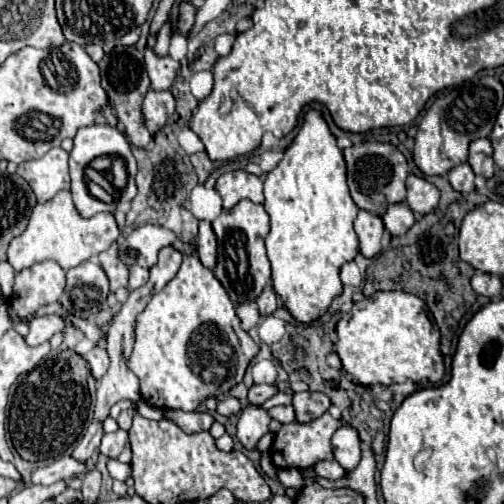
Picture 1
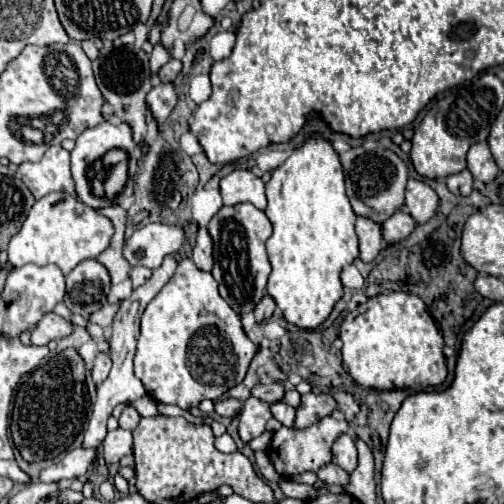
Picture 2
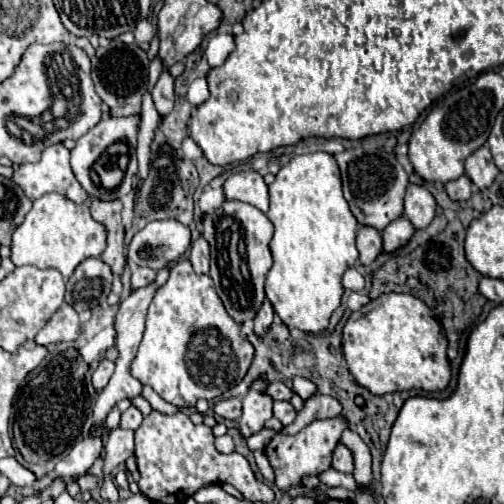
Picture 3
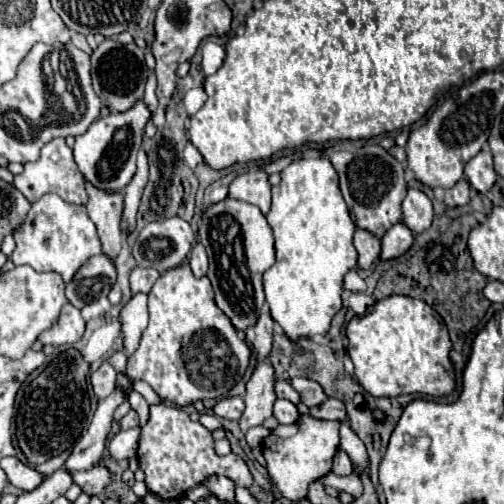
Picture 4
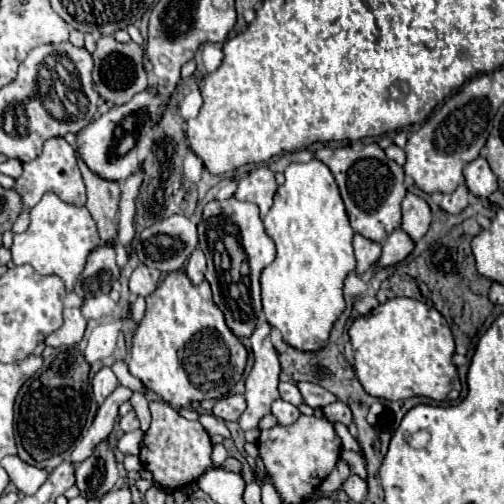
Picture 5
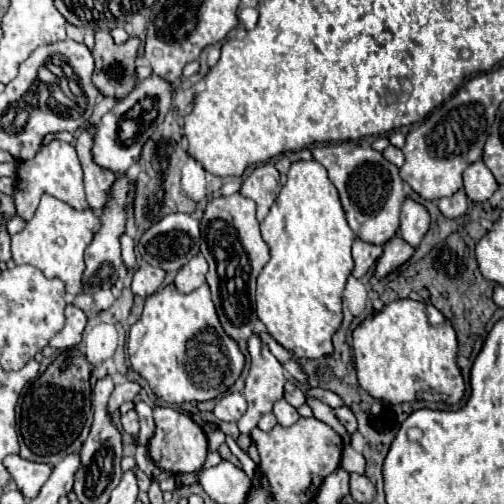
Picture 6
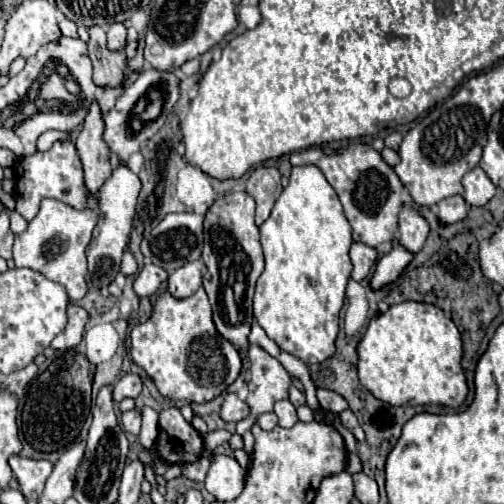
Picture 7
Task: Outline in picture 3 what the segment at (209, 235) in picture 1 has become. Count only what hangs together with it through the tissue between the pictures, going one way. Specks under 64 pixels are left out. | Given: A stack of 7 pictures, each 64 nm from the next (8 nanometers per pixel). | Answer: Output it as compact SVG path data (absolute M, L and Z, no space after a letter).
M200 236L190 250L190 262L194 266L196 274L208 274L208 242Z

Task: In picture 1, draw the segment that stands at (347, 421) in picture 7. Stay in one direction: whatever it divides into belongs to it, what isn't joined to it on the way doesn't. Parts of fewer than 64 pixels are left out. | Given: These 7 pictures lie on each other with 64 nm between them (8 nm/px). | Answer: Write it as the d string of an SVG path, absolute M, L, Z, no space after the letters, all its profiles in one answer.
M298 392L294 394L294 410L296 410L296 422L308 424L316 418L320 418L330 408L330 398L322 392Z

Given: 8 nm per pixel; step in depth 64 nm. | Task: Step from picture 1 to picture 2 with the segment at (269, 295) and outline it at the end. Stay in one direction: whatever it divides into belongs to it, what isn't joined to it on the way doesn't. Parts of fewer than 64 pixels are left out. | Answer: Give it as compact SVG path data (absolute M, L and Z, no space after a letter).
M264 296L264 298L262 298L262 302L260 302L260 304L256 306L256 310L254 310L256 322L264 322L266 318L272 318L272 314L274 314L274 308L276 308L274 300L272 300L270 296Z

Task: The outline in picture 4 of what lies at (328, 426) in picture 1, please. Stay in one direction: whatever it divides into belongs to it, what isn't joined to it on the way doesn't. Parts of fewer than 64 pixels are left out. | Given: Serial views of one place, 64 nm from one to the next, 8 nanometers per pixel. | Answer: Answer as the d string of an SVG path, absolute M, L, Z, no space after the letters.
M302 414L298 424L298 432L290 438L280 438L276 434L270 434L262 442L262 454L266 458L266 470L280 490L280 494L290 502L300 502L308 496L308 488L312 482L320 480L332 470L332 460L338 452L338 426L340 422L328 422L318 420L308 414Z

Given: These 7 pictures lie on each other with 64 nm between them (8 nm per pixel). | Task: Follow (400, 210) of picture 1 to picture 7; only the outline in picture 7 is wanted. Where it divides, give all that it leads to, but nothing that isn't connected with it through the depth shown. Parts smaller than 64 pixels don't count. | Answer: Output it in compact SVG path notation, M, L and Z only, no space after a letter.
M394 246L388 254L384 254L380 258L380 262L376 264L376 272L372 274L370 286L372 290L380 290L392 282L396 282L400 278L400 274L404 272L404 268L412 262L412 254L408 250L404 250L402 246Z

